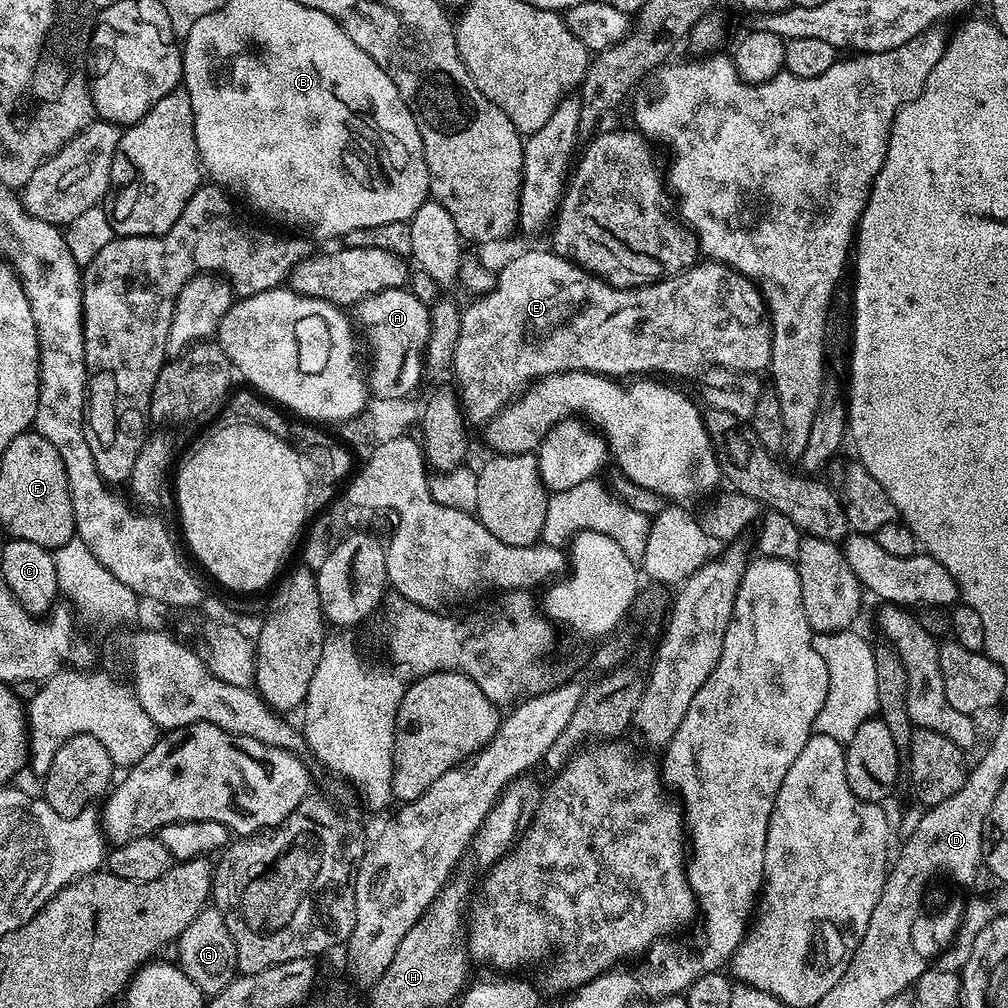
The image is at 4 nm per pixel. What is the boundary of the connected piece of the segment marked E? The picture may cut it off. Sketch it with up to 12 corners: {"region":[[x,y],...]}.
{"region":[[551,250],[460,313],[472,426],[559,372],[760,374],[764,296],[697,262],[615,288]]}

